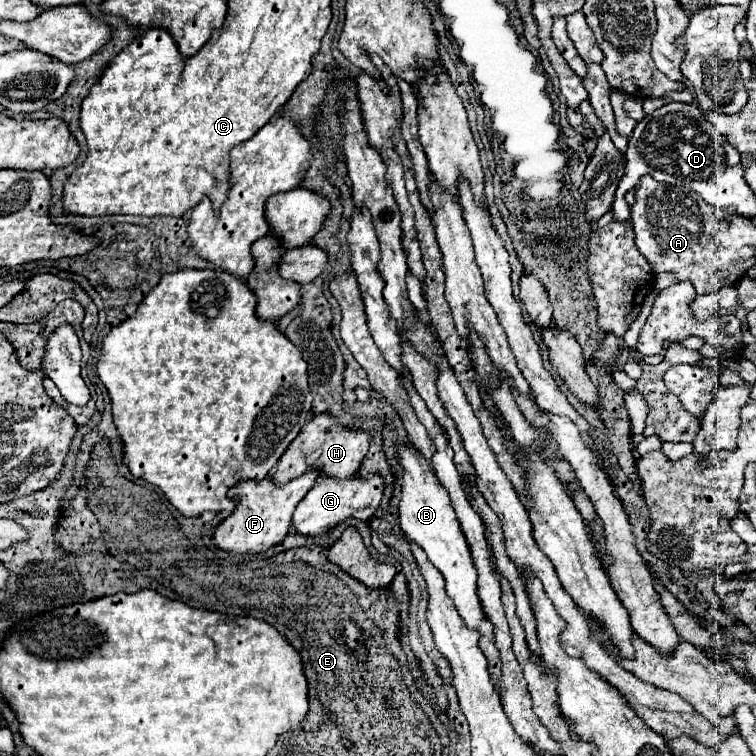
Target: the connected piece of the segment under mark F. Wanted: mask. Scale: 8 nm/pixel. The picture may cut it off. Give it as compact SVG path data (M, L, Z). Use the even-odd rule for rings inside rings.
M306 472L300 478L290 480L290 484L284 484L278 488L270 478L260 480L258 484L254 482L242 482L232 488L232 494L236 498L236 508L234 512L220 522L220 526L214 530L214 544L232 554L260 554L266 552L268 548L280 544L290 528L290 520L294 514L294 508L298 502L306 496L308 488L316 482L318 472Z

